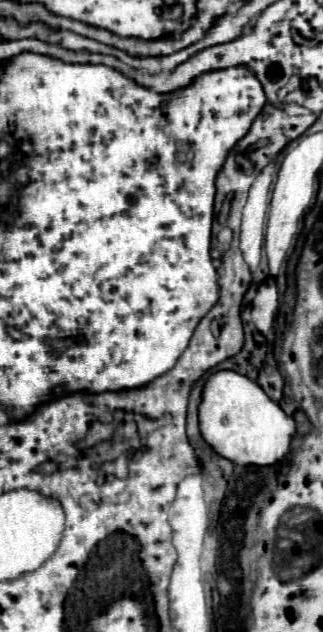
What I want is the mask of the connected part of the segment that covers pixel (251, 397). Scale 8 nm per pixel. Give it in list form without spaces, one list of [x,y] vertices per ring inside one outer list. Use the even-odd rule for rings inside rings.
[[[231,370],[211,374],[199,406],[199,426],[205,442],[235,464],[271,466],[287,452],[295,434],[295,420],[273,402],[257,382]]]

